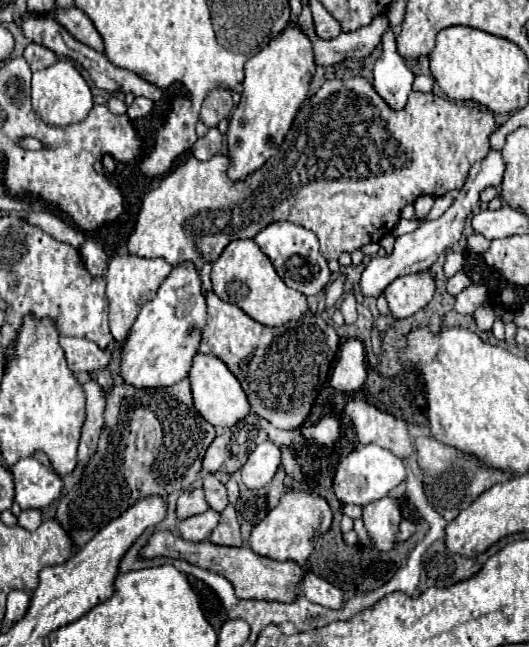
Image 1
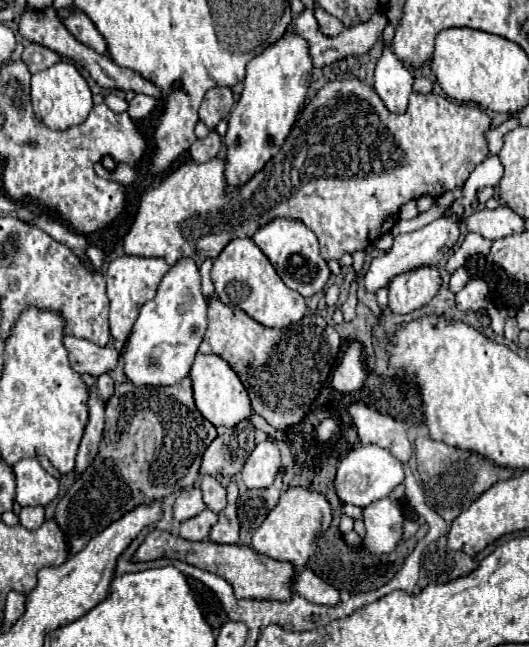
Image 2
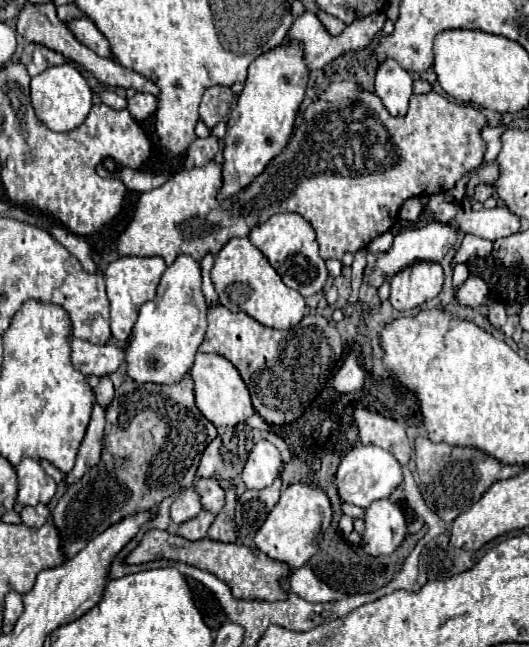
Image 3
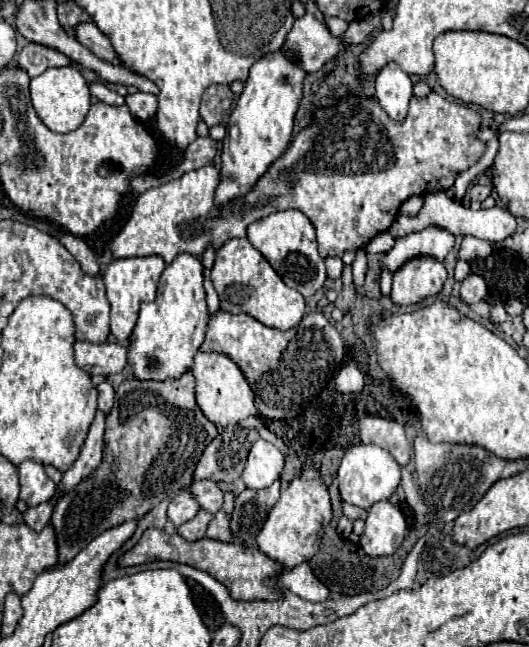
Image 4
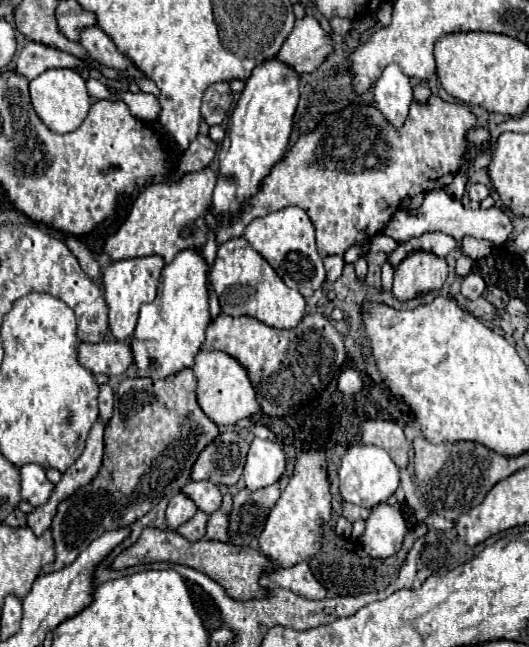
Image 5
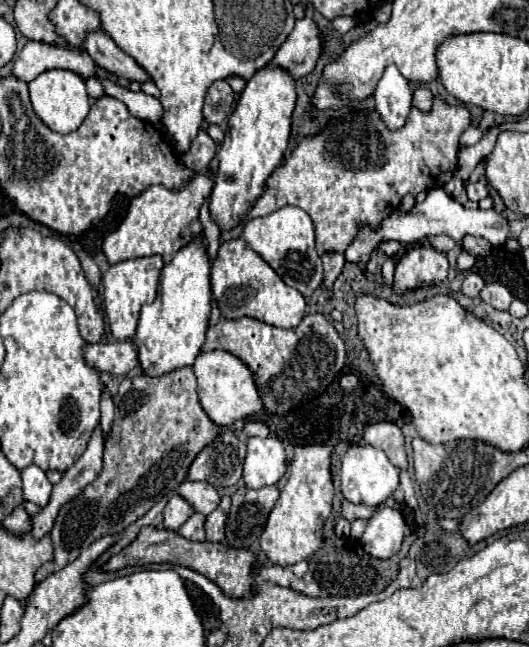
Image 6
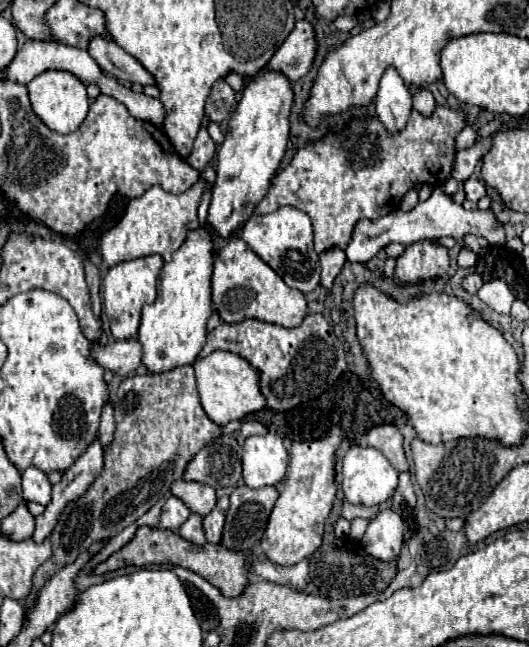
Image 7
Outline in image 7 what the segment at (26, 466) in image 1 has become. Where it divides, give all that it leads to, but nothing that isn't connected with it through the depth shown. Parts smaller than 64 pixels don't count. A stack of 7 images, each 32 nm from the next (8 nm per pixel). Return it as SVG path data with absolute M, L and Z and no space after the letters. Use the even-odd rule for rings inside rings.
M28 468L22 472L22 490L26 502L38 502L46 506L52 500L52 484L38 468Z

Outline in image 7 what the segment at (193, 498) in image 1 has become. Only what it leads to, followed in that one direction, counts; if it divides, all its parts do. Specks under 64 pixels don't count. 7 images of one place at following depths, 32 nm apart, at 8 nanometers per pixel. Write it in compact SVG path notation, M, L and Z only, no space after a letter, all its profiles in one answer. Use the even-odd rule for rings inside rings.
M170 496L170 498L166 500L166 504L162 506L160 528L176 532L176 530L186 522L186 518L188 518L188 516L190 516L188 506L186 506L182 500L178 500L176 496Z

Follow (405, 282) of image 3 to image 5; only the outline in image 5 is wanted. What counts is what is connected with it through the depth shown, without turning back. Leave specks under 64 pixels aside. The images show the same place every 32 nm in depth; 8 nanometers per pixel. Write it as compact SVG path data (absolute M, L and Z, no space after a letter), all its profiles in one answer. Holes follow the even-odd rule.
M428 250L410 252L394 272L392 292L398 300L410 300L420 292L438 290L448 276L446 258Z

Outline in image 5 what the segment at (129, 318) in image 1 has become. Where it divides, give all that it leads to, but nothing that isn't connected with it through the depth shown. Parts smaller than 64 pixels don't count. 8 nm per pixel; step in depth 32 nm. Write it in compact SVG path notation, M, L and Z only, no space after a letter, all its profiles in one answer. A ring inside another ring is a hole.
M146 256L146 258L130 258L130 260L114 262L102 274L104 298L106 298L106 304L108 304L110 332L112 332L112 336L116 340L126 342L134 334L140 306L144 302L152 302L156 298L156 290L158 290L162 268L164 268L162 256Z

